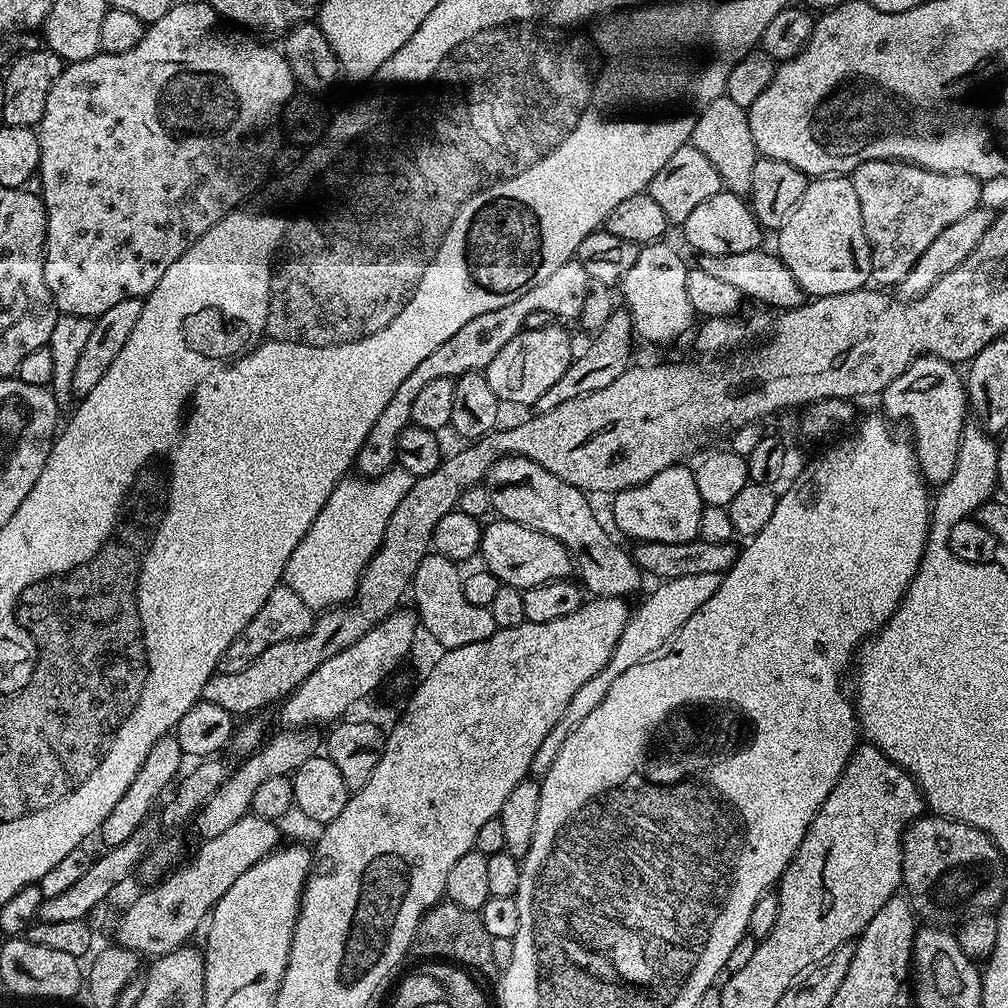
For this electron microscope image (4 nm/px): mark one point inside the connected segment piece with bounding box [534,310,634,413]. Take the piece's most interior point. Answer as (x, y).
(609, 353)

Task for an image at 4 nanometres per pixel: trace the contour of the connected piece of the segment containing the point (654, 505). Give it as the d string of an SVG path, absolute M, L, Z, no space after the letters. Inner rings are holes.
M676 464L638 486L617 492L611 500L615 531L629 536L632 542L690 542L700 535L698 522L706 505L699 496L695 471L684 464Z

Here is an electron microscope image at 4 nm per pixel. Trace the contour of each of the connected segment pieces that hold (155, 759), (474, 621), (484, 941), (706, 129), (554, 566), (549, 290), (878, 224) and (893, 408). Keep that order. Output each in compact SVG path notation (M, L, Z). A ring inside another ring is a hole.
M175 734L158 738L158 742L154 742L154 746L150 746L150 754L146 754L146 762L142 762L142 770L138 770L138 774L134 778L134 782L130 782L126 794L122 794L122 798L118 800L114 810L110 810L110 814L106 814L106 822L102 822L98 840L104 843L105 849L122 846L122 842L126 842L126 838L130 838L134 834L134 830L138 830L138 826L142 826L144 821L149 819L151 812L148 811L152 807L155 809L161 797L173 787L174 781L181 775L180 767L184 763L186 763L186 757L182 746L178 746L178 738Z
M435 554L422 558L418 570L412 579L410 600L419 623L441 644L441 649L470 646L470 642L482 642L496 633L496 623L486 608L474 606L474 602L466 602L464 597L464 581L459 572L457 561L447 560Z
M441 902L428 909L418 922L411 951L420 956L433 956L431 959L436 962L451 962L473 973L481 972L486 979L495 981L498 971L493 959L492 940L492 936L486 934L486 926L482 926L479 911Z
M725 95L714 98L714 102L699 109L690 143L702 150L702 154L706 154L710 162L714 162L714 170L718 170L721 185L727 191L737 194L751 193L754 162L758 153L754 146L754 138L750 134L747 108L738 106L738 102L730 102L730 98Z
M499 518L493 519L493 524L483 525L484 533L480 543L479 559L484 559L483 567L494 578L498 578L501 584L509 584L521 590L537 588L548 583L549 580L562 580L571 577L574 572L574 557L571 552L558 542L558 538L550 538L550 534L542 534L538 530L530 530L518 522L510 522Z
M606 230L591 232L589 236L582 238L575 257L562 262L562 266L558 266L558 270L553 270L546 279L538 282L534 290L526 290L526 294L522 294L522 298L516 299L515 302L510 302L510 306L498 306L498 310L486 310L486 314L470 318L470 322L466 322L466 326L462 326L458 334L446 338L446 342L442 342L442 346L438 346L434 354L429 354L423 362L418 362L418 366L414 366L414 370L410 370L410 375L398 385L398 390L394 390L390 402L386 402L385 408L382 409L382 414L378 414L378 422L374 422L370 434L366 434L366 442L356 455L355 471L358 470L360 472L357 473L371 478L380 475L381 472L387 472L397 463L396 440L402 434L402 430L412 424L410 406L415 396L428 383L434 382L434 378L455 378L464 376L467 372L484 372L490 366L490 362L494 362L498 350L502 350L502 346L506 346L510 338L524 331L526 318L534 310L549 311L555 318L579 317L582 301L586 298L588 277L593 276L598 278L598 282L606 282L613 286L619 285L626 270L634 266L640 250L641 245L626 241L625 238L618 238L618 234L610 234Z
M875 160L862 162L850 174L854 194L858 194L858 210L862 210L862 226L866 230L866 242L870 246L872 259L872 280L877 285L899 286L902 278L910 274L910 266L922 258L922 250L946 230L946 226L958 222L970 210L980 204L981 181L974 179L970 174L942 174L931 172L917 164L907 164L905 160Z
M921 354L882 393L883 415L892 422L905 420L912 427L920 475L932 486L944 484L950 474L954 474L954 462L958 462L958 446L964 437L966 417L970 412L965 381L961 373L959 376L956 372L959 372L957 365L937 356Z

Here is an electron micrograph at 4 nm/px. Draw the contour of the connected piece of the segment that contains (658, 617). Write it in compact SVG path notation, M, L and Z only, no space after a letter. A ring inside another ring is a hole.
M693 574L686 578L665 580L657 583L655 585L657 588L637 608L635 605L622 630L622 636L614 646L614 654L610 654L606 666L602 666L602 670L594 674L594 678L590 678L590 682L586 682L586 686L582 686L582 690L578 690L574 698L570 698L570 706L566 706L566 714L562 714L558 726L554 726L554 730L546 734L542 746L538 746L532 763L533 773L543 774L550 770L554 758L558 758L558 750L562 750L562 742L566 742L574 726L578 726L578 722L582 722L582 718L586 714L591 714L594 706L598 706L598 702L606 698L606 690L610 690L610 682L614 682L614 678L618 678L618 674L623 674L630 666L640 664L653 654L659 653L683 626L686 618L690 618L690 614L694 614L694 610L698 610L698 606L702 606L702 602L706 602L706 598L714 594L714 590L718 590L720 582L721 577L714 574Z

